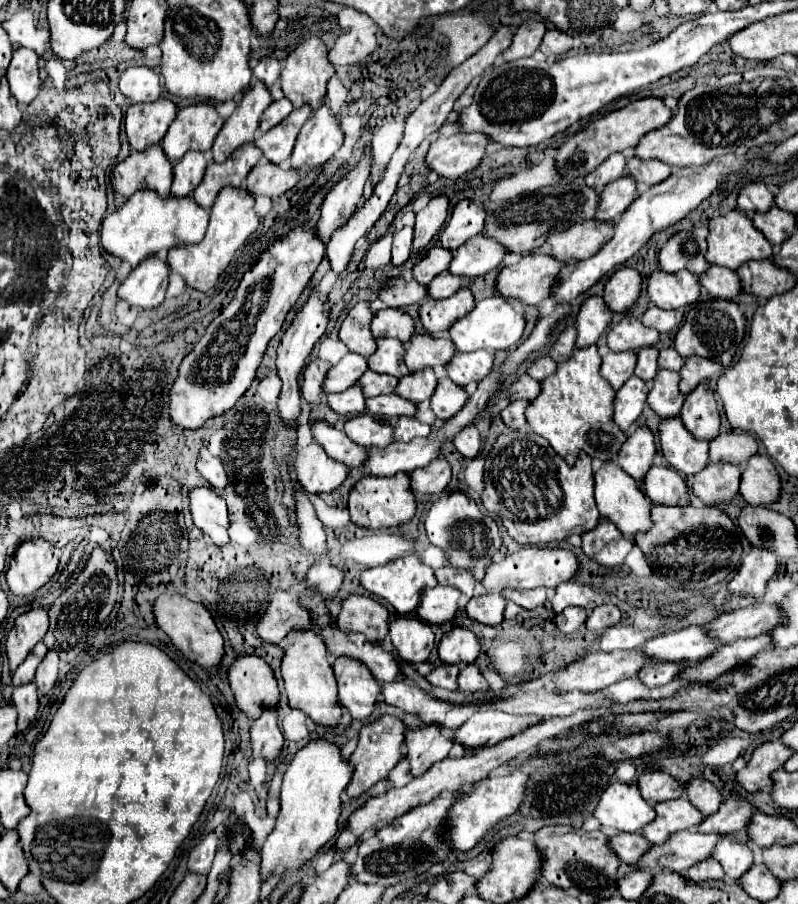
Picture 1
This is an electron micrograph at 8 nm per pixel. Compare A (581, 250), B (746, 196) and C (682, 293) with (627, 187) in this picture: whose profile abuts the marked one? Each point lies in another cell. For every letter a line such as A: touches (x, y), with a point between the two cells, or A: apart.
A: touches (603, 220)
B: apart
C: apart

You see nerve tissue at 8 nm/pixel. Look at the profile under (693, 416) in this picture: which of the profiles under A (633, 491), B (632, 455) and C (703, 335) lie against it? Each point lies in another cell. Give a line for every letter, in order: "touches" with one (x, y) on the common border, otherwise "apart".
A: apart
B: apart
C: apart

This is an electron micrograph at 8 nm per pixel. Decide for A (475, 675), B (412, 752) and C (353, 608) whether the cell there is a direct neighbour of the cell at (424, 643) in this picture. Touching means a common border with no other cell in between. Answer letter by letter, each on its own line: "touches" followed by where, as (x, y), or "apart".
A: apart
B: apart
C: touches (388, 630)

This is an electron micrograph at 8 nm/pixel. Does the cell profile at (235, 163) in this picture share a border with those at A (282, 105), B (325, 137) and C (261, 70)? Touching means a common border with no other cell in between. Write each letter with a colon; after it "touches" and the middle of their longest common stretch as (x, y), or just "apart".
A: apart
B: apart
C: apart

